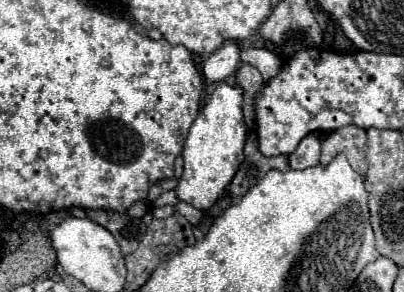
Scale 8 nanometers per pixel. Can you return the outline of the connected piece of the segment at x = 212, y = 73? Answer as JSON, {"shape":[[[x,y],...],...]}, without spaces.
{"shape":[[[225,41],[225,45],[221,45],[221,49],[217,49],[215,53],[211,53],[205,63],[203,63],[203,75],[207,83],[221,83],[225,81],[229,75],[235,73],[235,69],[239,67],[239,49],[233,41]]]}

